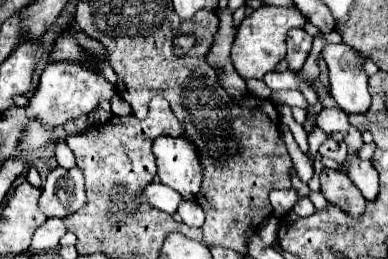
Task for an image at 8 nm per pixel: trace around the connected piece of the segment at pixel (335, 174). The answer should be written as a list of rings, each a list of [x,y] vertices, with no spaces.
[[[325,167],[321,171],[321,193],[325,195],[325,199],[329,203],[343,207],[343,211],[347,211],[349,215],[361,215],[363,213],[365,199],[361,195],[361,191],[339,169]]]

